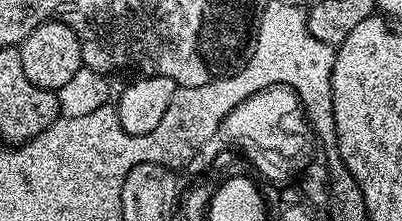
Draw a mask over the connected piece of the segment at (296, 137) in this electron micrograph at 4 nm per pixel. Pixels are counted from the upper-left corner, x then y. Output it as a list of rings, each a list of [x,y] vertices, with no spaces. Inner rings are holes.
[[[270,90],[239,102],[223,118],[221,126],[223,132],[229,132],[229,136],[241,144],[250,161],[256,161],[266,174],[274,178],[282,180],[291,165],[303,165],[306,156],[309,156],[309,136],[305,136],[307,118],[291,90]],[[289,140],[294,140],[290,148]]]

